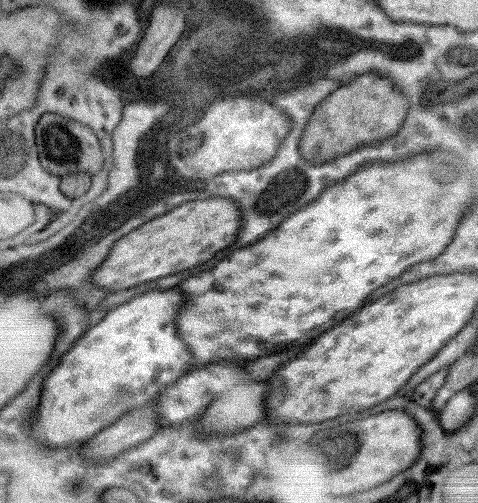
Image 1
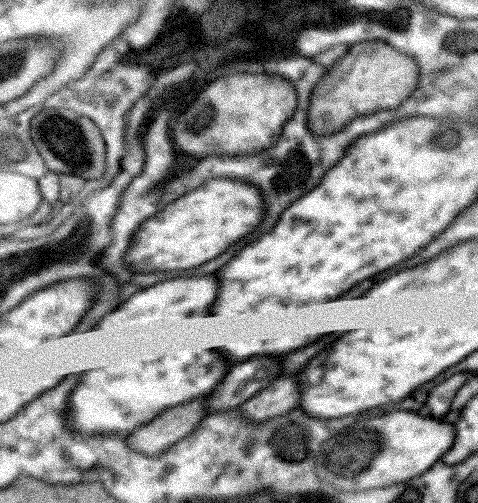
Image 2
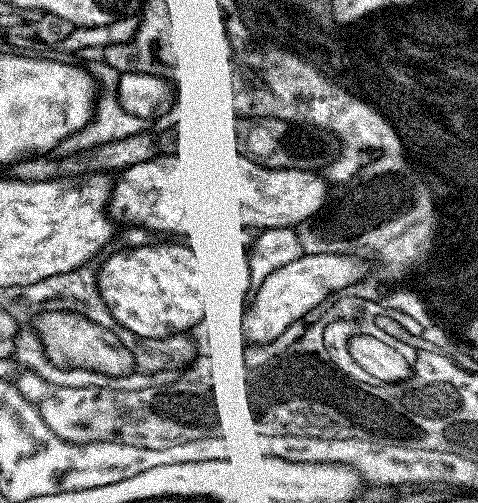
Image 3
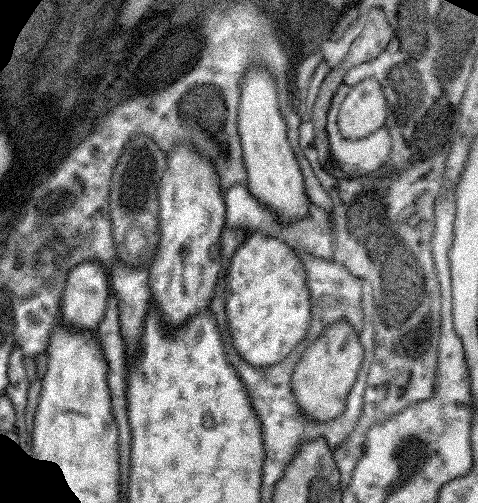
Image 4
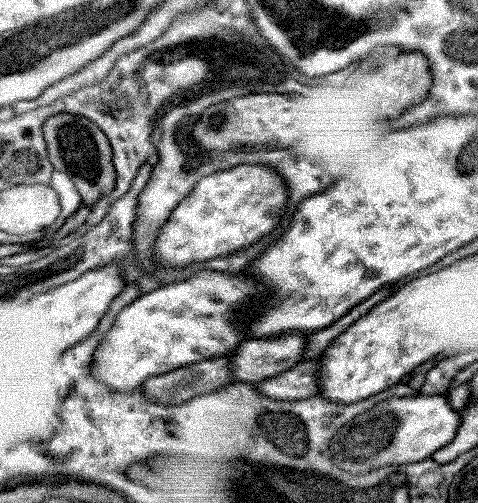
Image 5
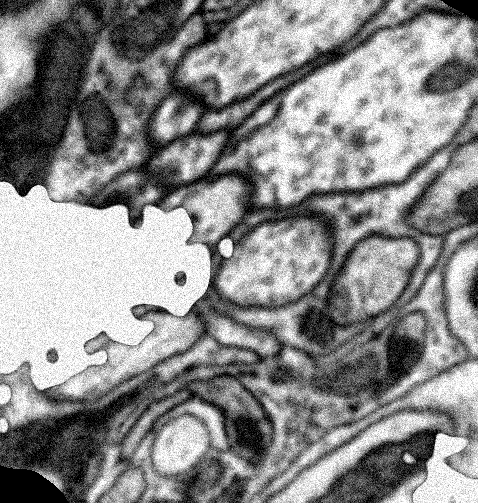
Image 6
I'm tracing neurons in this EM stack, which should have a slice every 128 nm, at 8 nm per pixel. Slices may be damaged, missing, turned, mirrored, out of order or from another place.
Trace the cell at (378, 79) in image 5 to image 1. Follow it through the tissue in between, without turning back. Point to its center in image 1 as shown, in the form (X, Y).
(370, 108)

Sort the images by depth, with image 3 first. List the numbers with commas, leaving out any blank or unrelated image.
3, 4, 6, 5, 2, 1

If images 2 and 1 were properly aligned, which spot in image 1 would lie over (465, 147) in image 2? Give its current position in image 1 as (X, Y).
(475, 172)

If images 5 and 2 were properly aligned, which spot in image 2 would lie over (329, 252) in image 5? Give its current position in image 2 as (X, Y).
(325, 243)

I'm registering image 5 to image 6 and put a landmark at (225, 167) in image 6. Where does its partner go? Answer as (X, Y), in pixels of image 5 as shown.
(307, 308)

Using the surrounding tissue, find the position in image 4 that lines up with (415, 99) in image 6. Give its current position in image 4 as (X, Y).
(204, 482)

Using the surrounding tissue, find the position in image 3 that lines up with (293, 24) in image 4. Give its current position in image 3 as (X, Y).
(467, 302)

